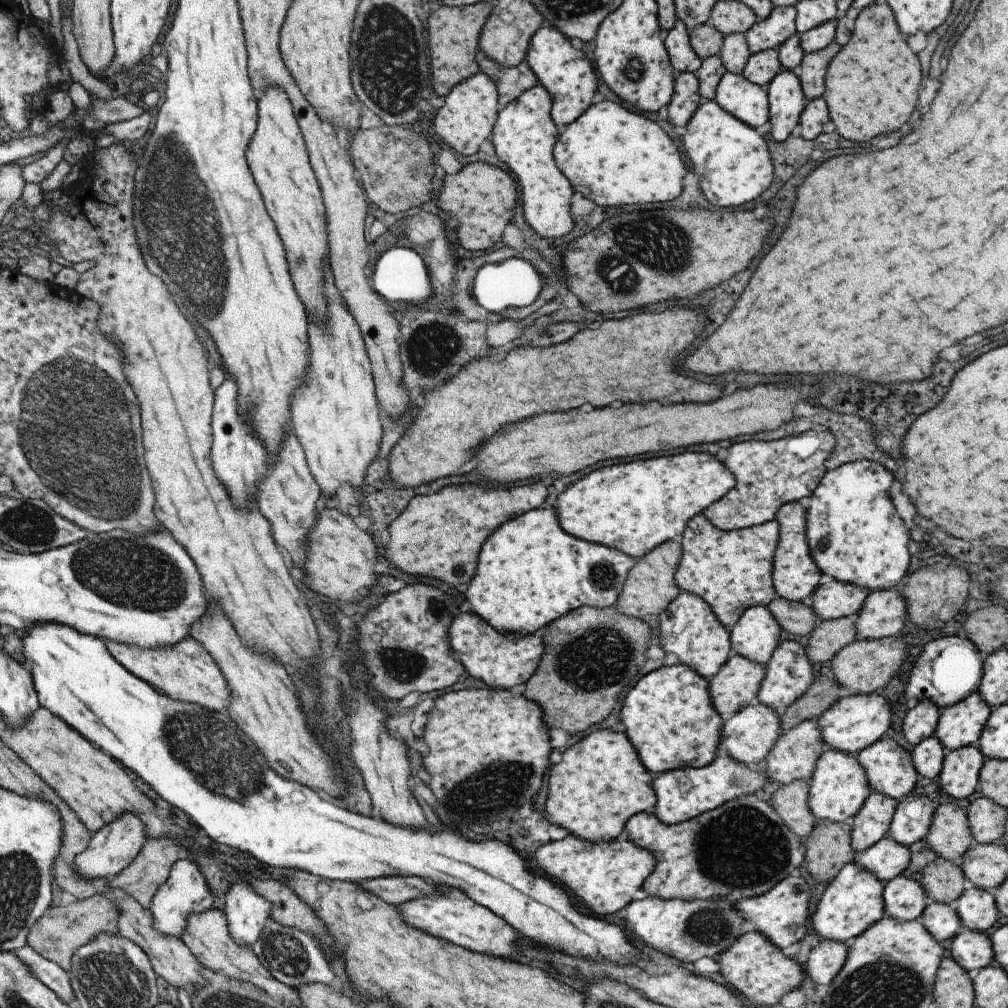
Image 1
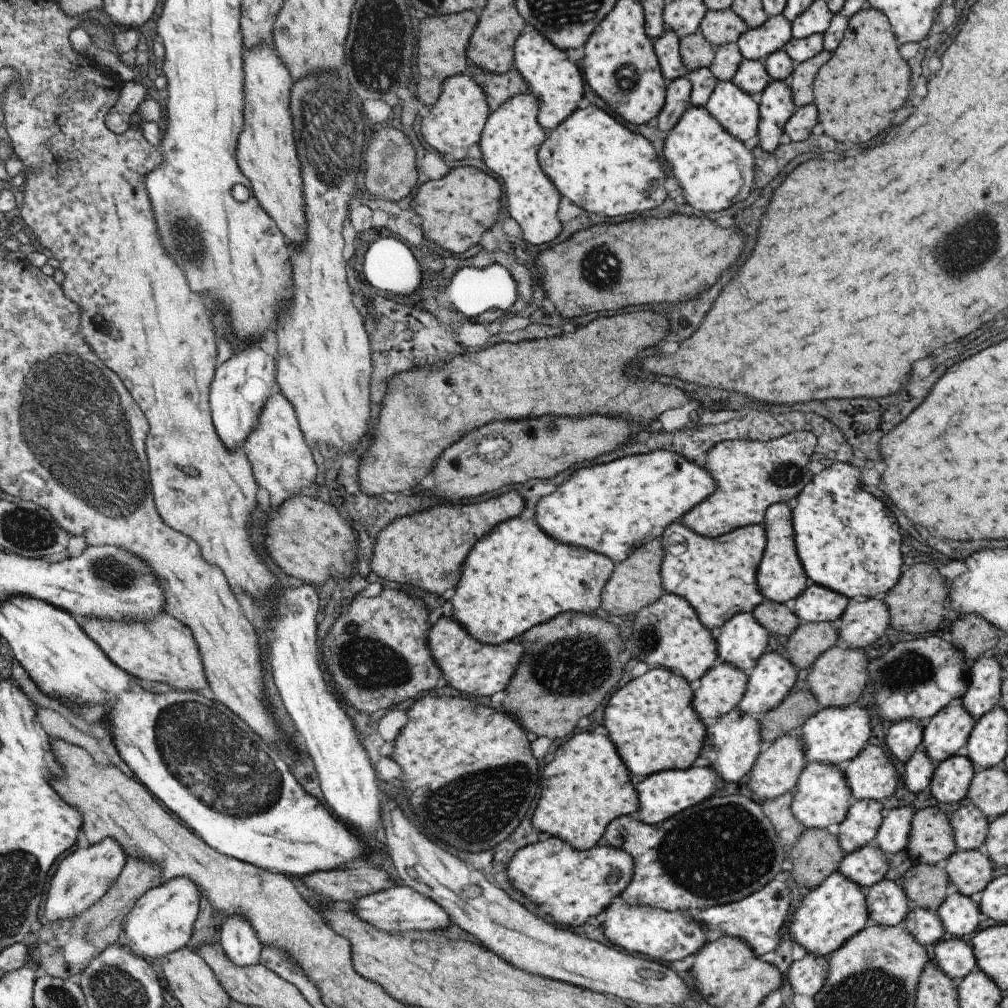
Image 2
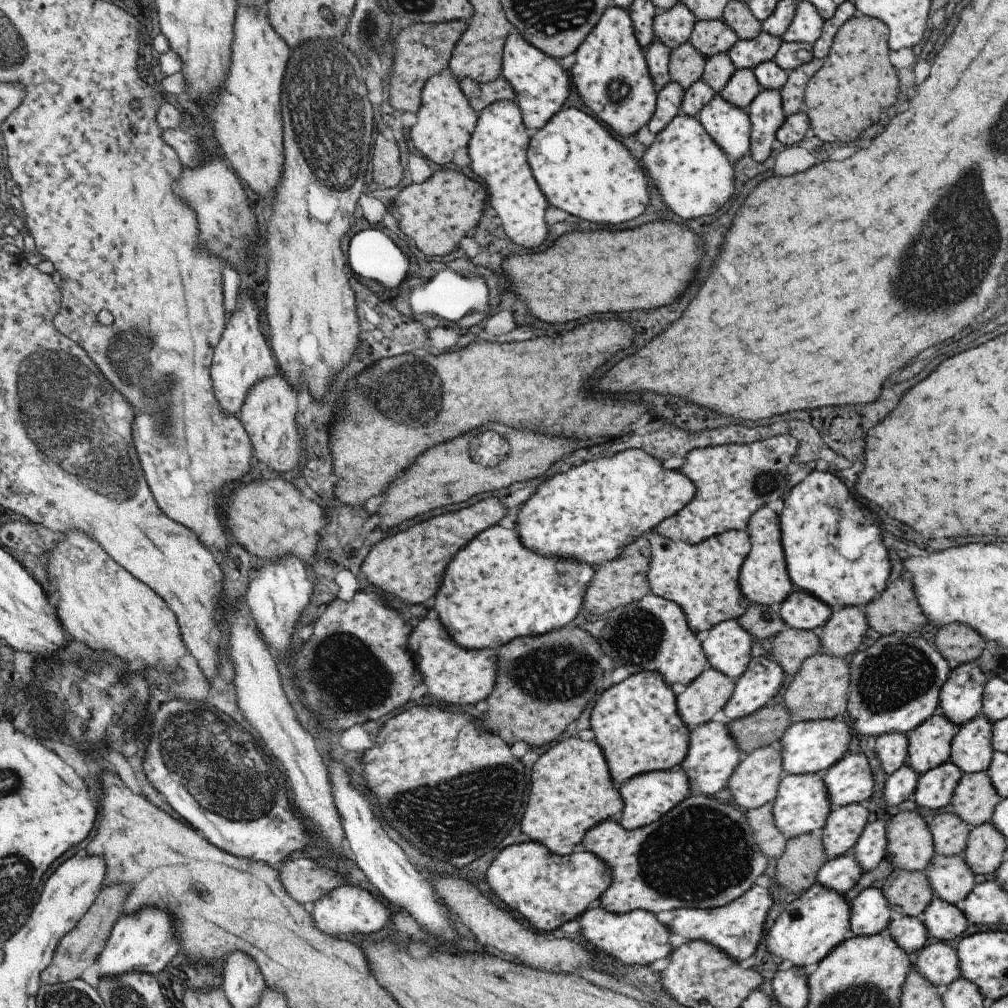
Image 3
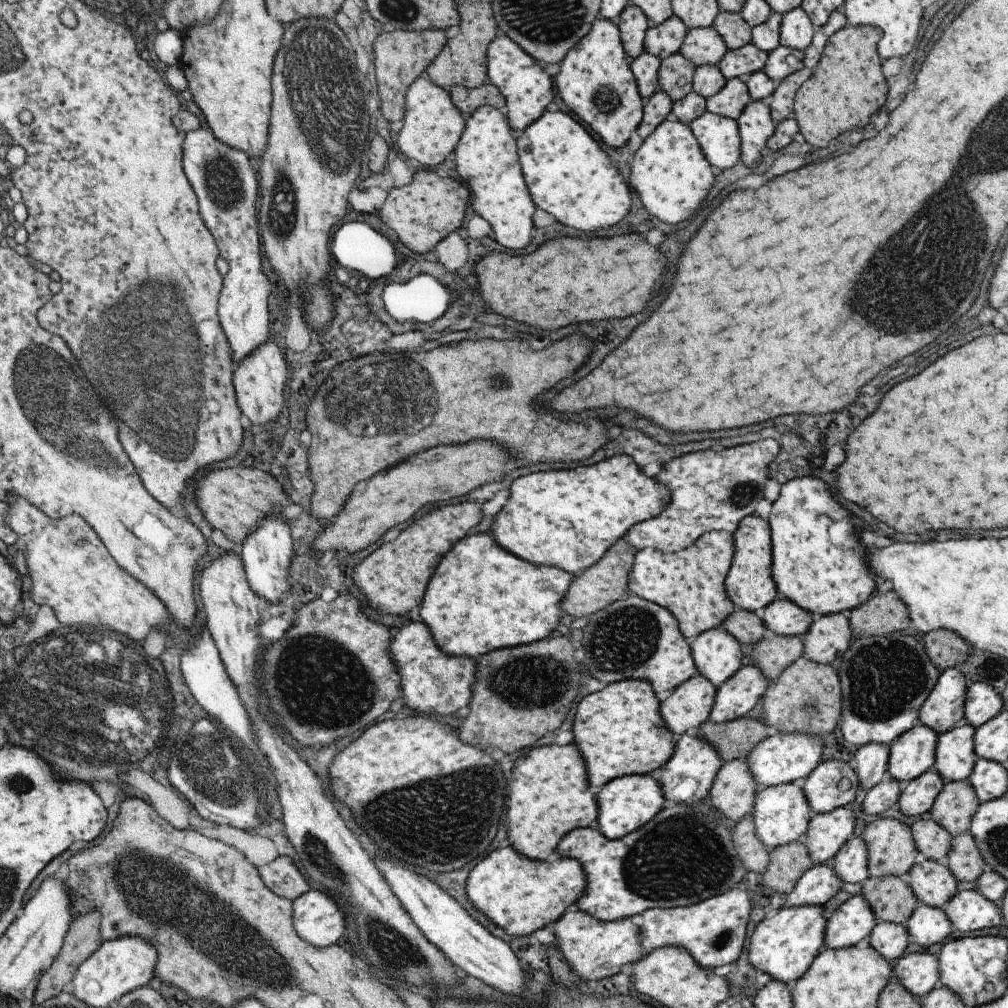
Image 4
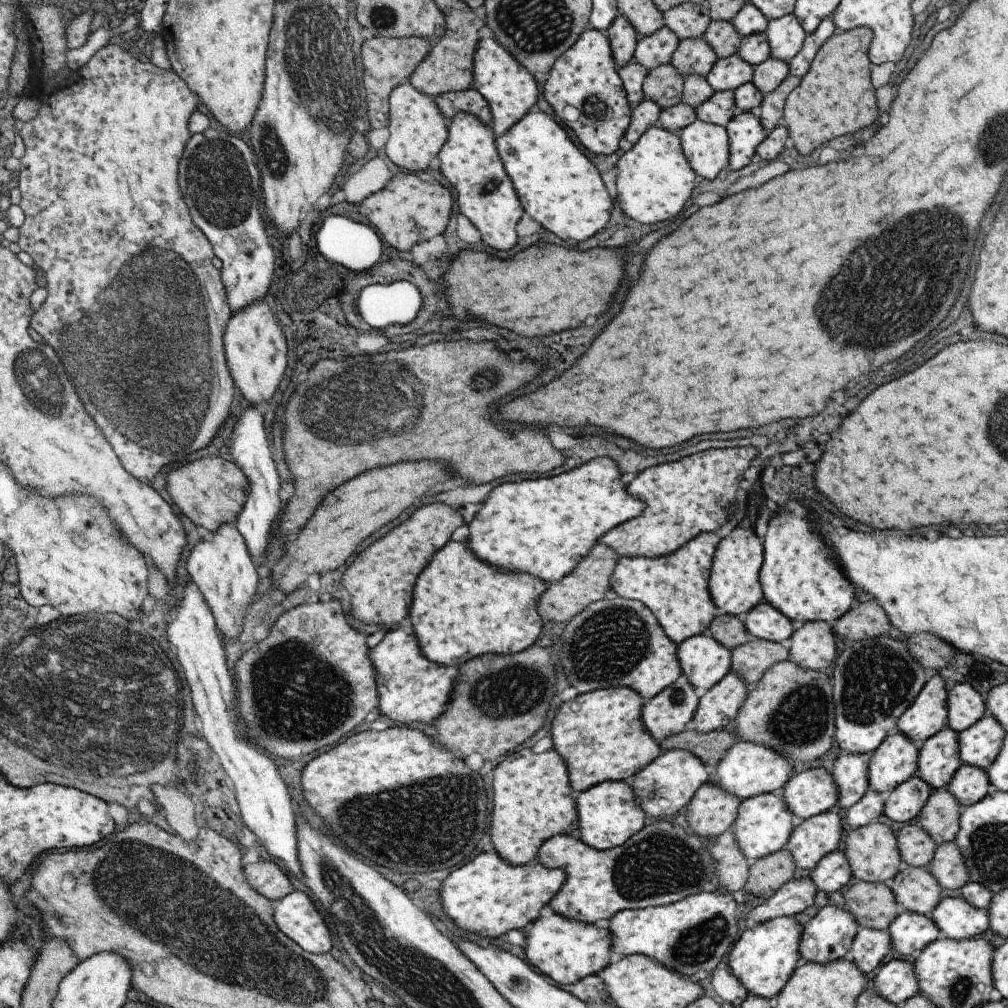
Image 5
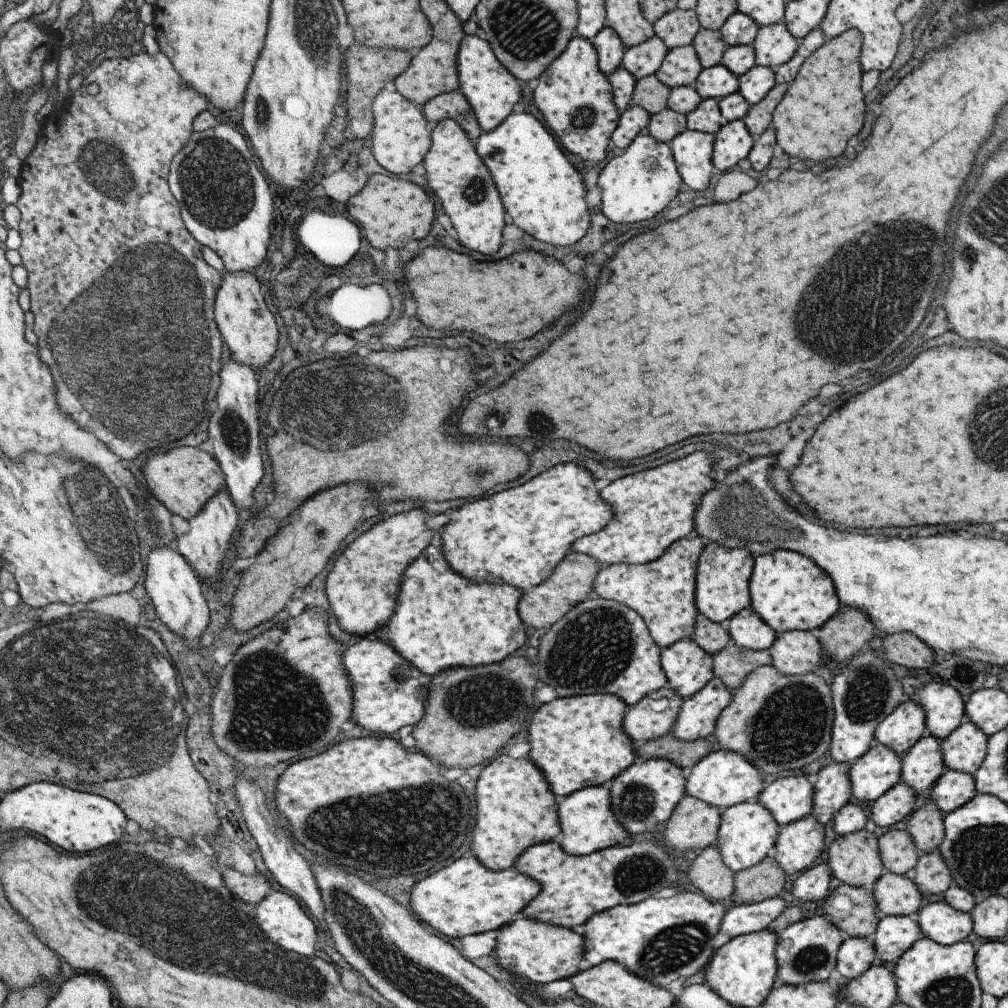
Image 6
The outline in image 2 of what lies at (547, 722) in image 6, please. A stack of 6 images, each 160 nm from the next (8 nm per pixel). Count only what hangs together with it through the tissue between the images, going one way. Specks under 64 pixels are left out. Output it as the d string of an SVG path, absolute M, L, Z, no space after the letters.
M665 667L650 669L639 677L631 679L619 688L605 706L602 725L607 729L617 754L630 772L633 783L669 769L686 769L699 763L701 746L706 735L706 726L692 707L692 691L688 682Z

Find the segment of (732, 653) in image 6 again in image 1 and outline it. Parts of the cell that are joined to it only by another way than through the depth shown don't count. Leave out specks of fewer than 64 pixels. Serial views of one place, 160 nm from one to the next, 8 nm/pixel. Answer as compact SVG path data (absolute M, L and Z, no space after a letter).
M849 615L820 621L809 633L809 640L803 648L807 660L813 666L820 662L829 662L837 651L854 640L855 617Z

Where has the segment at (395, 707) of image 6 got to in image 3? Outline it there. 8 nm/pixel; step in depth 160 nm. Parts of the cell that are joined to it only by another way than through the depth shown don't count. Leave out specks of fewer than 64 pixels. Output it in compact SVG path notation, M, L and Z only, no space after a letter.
M423 618L412 629L406 644L412 656L422 683L427 688L434 704L463 706L479 705L489 696L496 682L496 652L494 649L464 649L458 647L437 618Z

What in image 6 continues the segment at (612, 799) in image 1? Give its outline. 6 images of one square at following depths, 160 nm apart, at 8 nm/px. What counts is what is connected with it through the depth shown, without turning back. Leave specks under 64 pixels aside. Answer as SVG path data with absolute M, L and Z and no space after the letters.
M501 752L485 766L475 785L476 815L471 832L470 851L485 868L502 871L514 866L516 858L529 846L556 840L560 834L560 822L556 813L557 798L551 792L544 774L527 757L515 759Z

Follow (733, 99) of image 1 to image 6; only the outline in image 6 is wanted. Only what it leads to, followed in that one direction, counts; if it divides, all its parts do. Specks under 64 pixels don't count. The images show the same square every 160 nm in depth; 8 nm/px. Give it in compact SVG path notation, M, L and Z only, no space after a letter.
M686 128L668 144L682 182L694 191L707 188L715 172L712 163L713 141L714 133L702 133Z

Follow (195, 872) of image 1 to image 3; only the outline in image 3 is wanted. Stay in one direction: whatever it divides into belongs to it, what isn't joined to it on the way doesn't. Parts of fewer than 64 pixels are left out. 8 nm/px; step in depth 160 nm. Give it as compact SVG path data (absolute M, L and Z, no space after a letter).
M149 905L131 914L122 915L112 930L108 947L99 958L99 978L105 980L131 971L156 975L165 970L168 964L171 964L171 960L182 951L176 918L170 912L171 910L159 905Z

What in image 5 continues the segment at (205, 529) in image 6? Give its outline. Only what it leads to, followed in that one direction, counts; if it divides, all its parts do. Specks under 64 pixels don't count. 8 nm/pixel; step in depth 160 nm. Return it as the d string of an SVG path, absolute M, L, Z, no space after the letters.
M225 523L213 532L212 540L201 540L196 544L186 562L190 579L208 603L216 617L217 630L227 642L234 642L241 633L247 606L251 604L258 585L258 574L255 574L255 566L249 560L250 554L245 550L245 545L236 525Z

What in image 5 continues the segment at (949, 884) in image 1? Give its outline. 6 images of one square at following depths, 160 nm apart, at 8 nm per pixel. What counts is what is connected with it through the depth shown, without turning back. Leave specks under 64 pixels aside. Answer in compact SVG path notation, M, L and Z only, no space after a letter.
M853 880L837 898L859 927L885 930L899 912L888 883Z

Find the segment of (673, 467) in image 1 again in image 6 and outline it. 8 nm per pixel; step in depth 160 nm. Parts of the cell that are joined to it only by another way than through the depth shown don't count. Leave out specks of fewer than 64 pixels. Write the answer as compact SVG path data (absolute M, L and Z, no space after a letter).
M569 462L553 466L524 484L460 506L457 512L451 514L451 520L441 534L441 550L445 552L445 560L455 572L461 572L461 576L469 580L509 584L521 588L523 593L527 592L553 572L577 539L596 533L611 520L614 514L609 504L599 496L595 481L590 470Z

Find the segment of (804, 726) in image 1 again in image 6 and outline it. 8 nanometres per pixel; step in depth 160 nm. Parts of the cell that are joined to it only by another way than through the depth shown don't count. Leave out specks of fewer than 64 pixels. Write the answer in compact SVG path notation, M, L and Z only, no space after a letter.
M685 795L673 809L665 829L656 837L667 852L676 856L689 849L715 845L722 812L715 805Z

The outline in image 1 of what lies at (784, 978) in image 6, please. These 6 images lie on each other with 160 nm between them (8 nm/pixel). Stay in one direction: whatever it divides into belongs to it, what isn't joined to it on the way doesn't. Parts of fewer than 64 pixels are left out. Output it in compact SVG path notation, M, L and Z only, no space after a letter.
M895 876L883 884L883 910L897 922L917 920L928 903L928 898L916 876Z

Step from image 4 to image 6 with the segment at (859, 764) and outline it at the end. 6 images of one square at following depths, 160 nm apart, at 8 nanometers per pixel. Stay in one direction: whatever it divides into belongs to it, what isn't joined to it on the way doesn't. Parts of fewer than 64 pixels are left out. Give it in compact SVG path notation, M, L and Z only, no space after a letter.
M833 763L818 770L813 782L812 811L810 812L822 825L852 800L849 782L850 764Z

